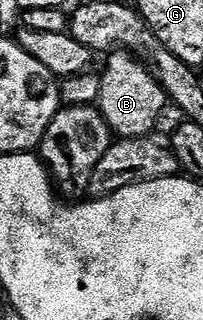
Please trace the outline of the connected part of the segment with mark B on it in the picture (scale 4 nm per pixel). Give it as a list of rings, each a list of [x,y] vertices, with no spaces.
[[[113,51],[108,54],[109,66],[100,74],[101,86],[96,108],[109,125],[110,134],[118,138],[148,137],[156,130],[159,111],[167,103],[163,86],[154,77],[152,68],[132,52]]]

